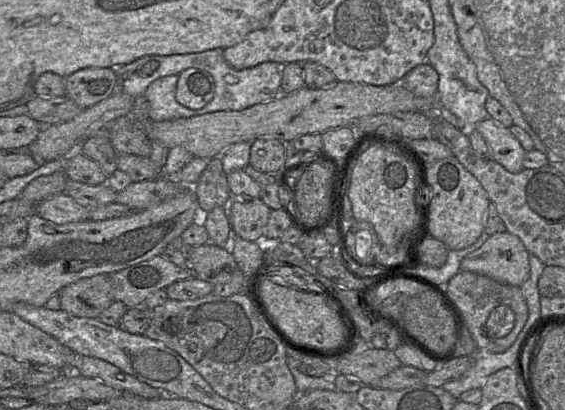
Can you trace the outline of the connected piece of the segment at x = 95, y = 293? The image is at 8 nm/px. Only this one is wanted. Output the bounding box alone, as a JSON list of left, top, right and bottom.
[57,274,115,318]

